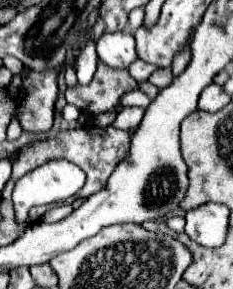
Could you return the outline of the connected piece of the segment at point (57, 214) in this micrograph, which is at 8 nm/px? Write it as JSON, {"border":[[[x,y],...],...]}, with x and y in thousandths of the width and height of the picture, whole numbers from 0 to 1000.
{"border":[[[266,709],[236,716],[219,727],[206,727],[189,747],[180,747],[180,761],[202,772],[249,768],[249,761],[266,761],[283,747],[300,744],[313,734],[313,716],[305,709]]]}

